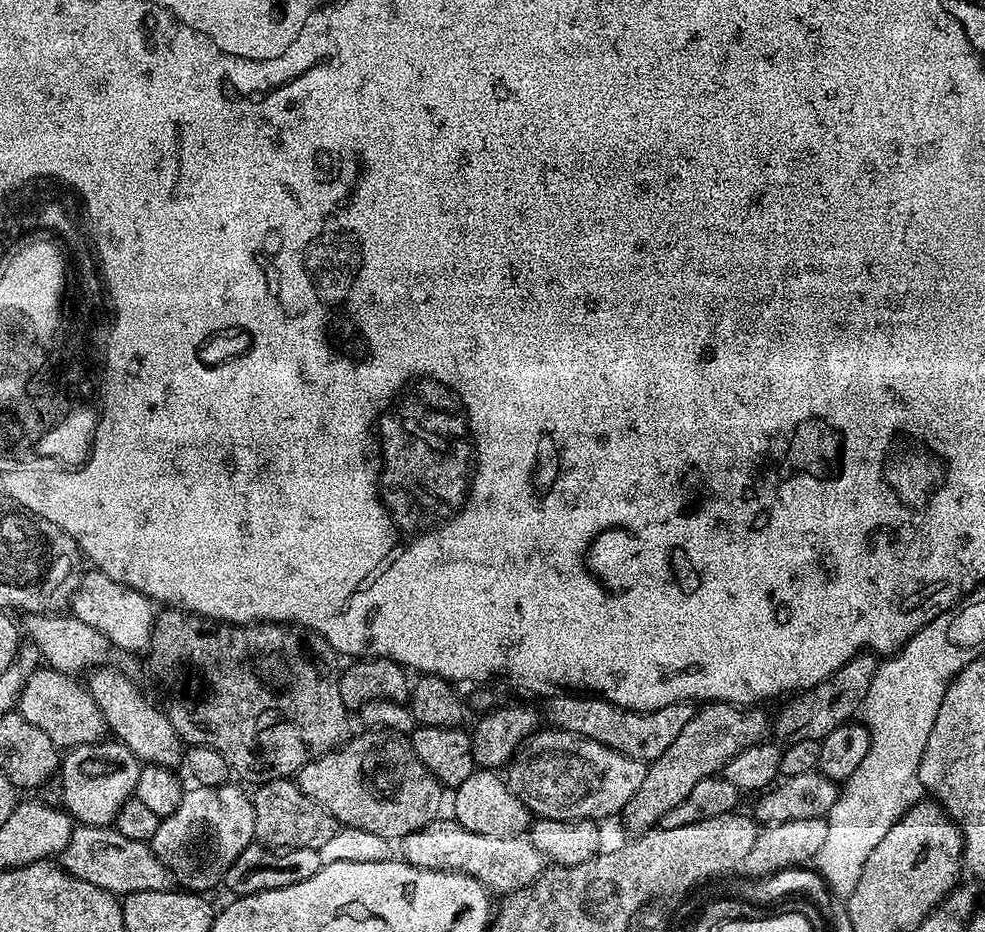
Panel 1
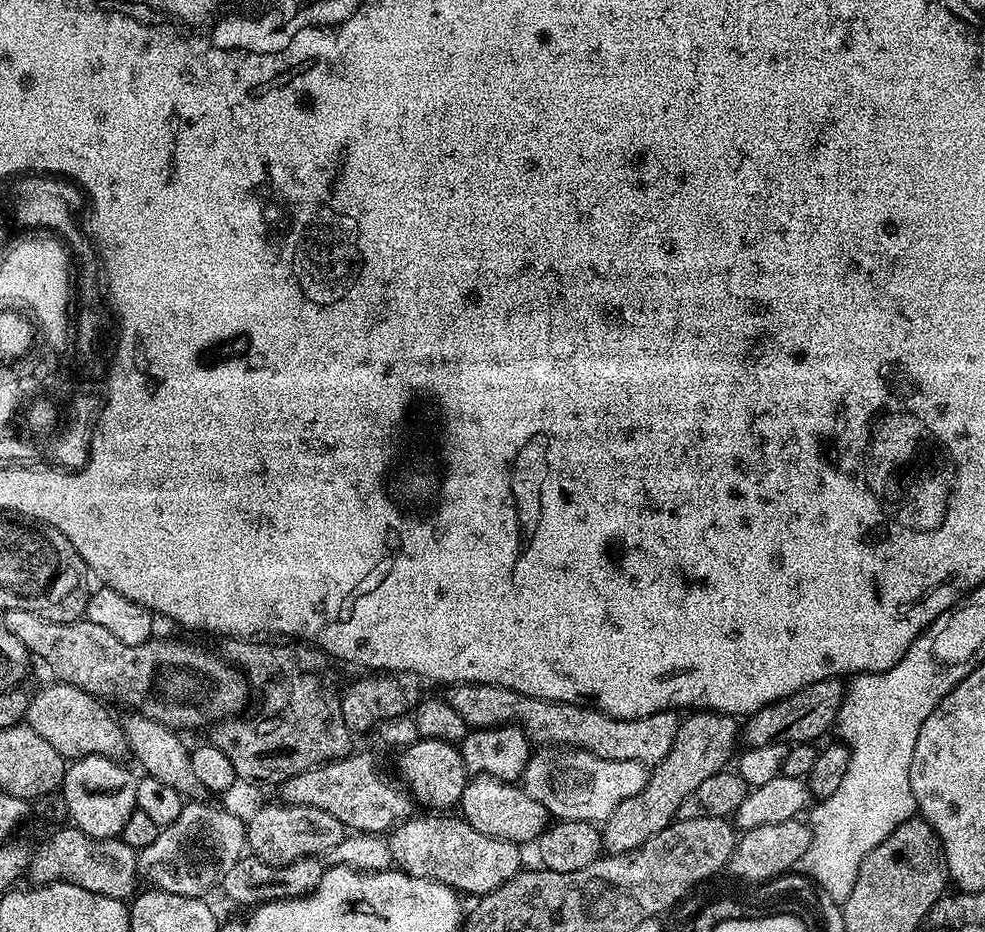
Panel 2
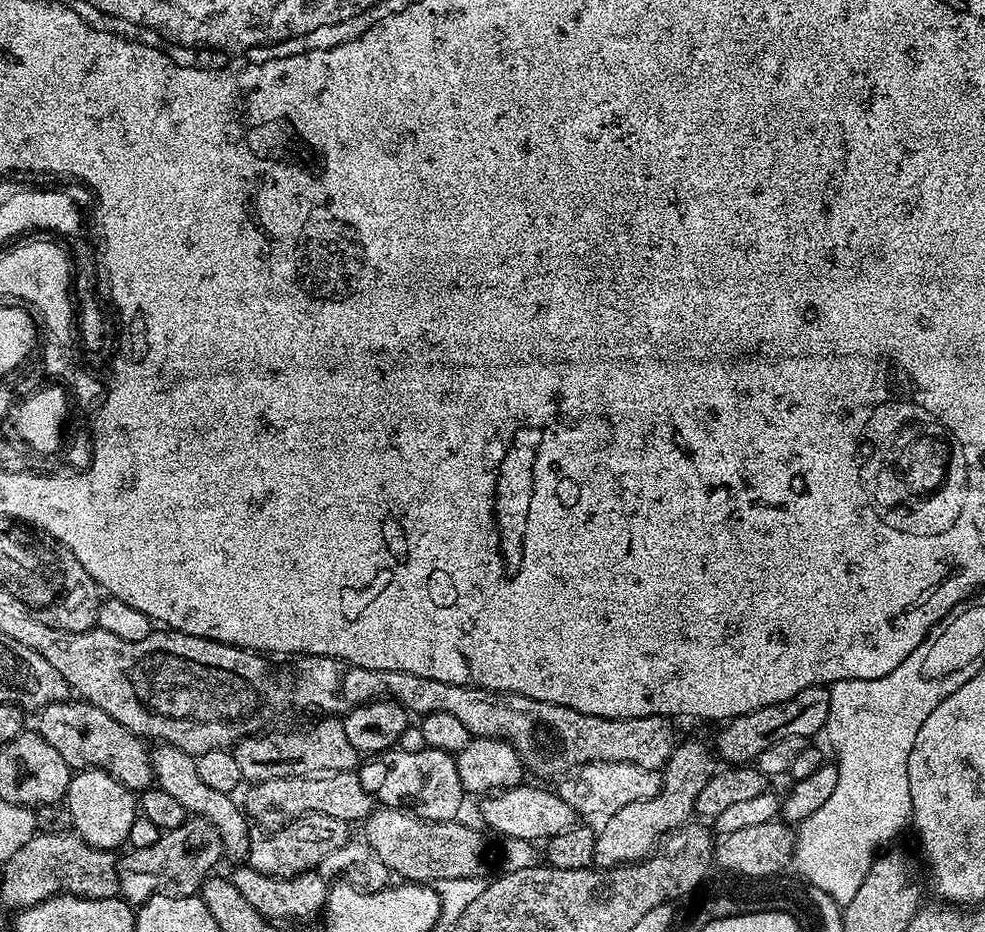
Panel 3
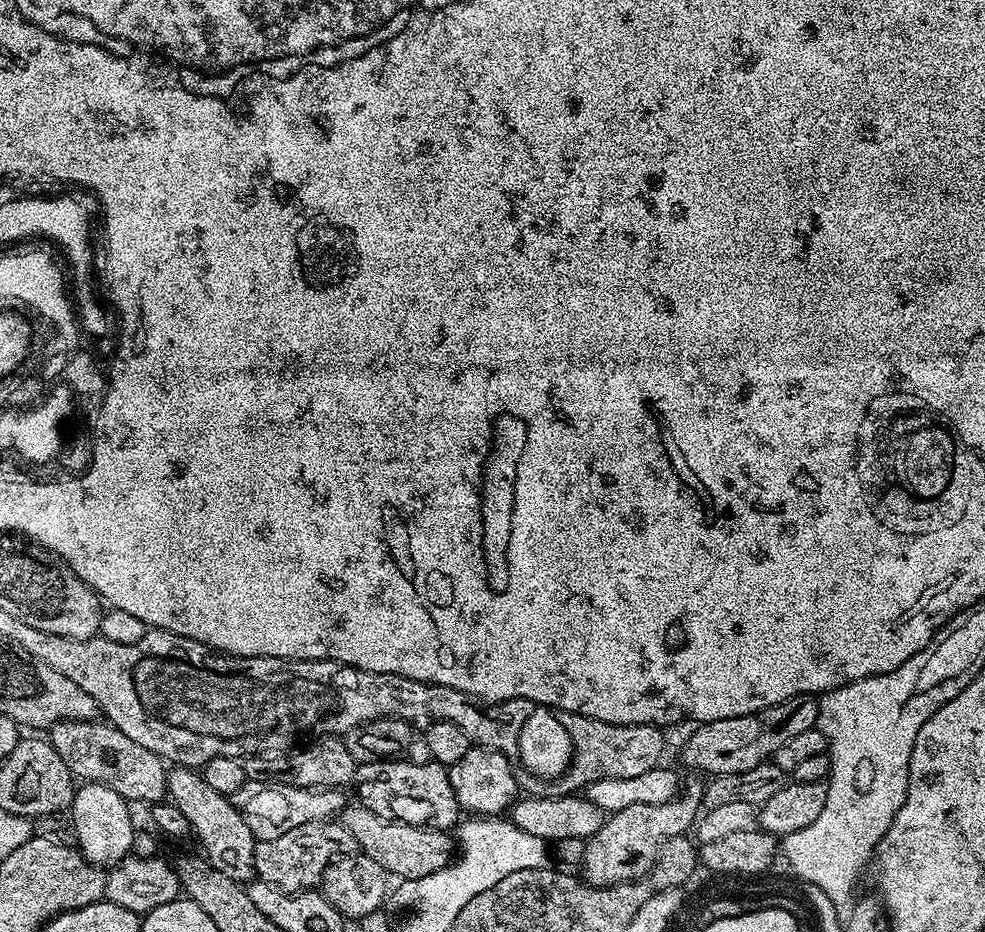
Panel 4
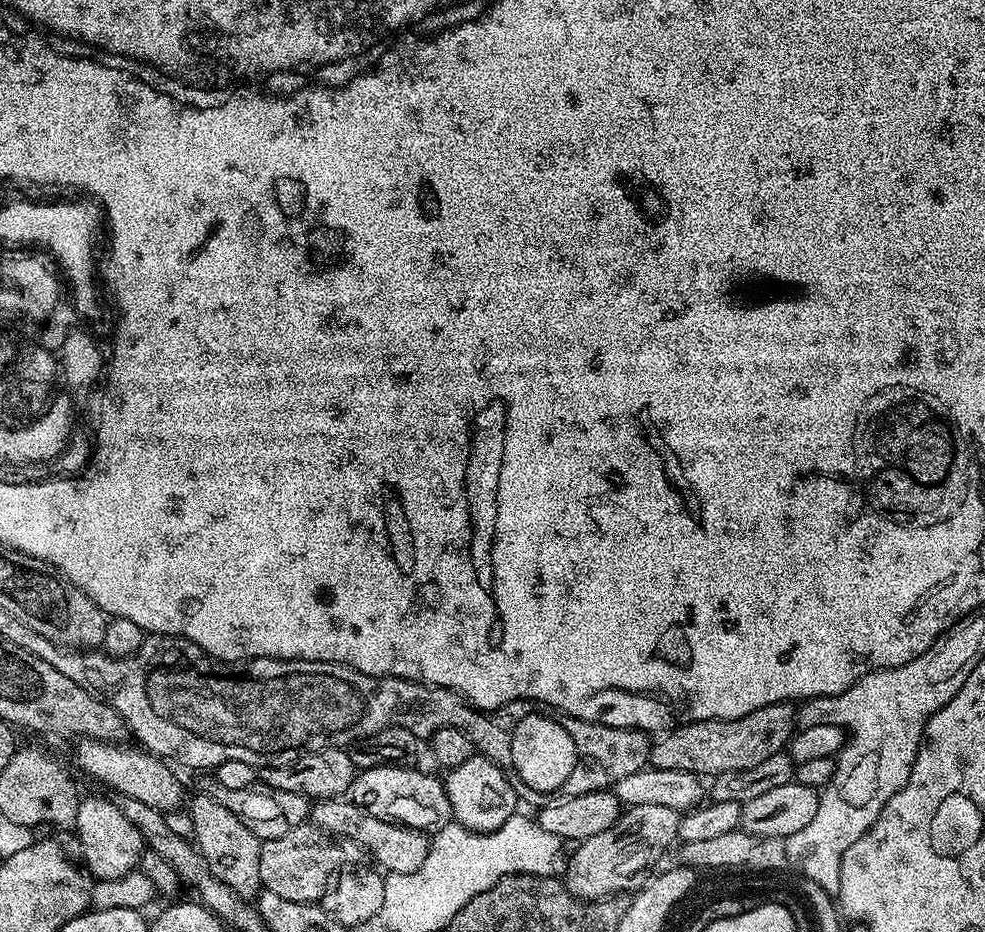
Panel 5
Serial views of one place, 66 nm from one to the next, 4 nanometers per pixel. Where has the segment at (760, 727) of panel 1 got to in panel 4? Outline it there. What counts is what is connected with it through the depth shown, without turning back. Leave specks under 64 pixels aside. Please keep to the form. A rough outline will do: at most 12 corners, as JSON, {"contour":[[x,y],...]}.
{"contour":[[704,784],[626,806],[586,841],[583,879],[638,880],[665,840],[693,831]]}

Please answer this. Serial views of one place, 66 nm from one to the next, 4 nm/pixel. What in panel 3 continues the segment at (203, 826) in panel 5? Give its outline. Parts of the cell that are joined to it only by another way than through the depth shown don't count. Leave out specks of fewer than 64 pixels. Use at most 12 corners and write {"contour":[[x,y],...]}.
{"contour":[[163,742],[152,775],[189,814],[218,830],[236,862],[250,827],[229,793],[205,786],[196,757]]}

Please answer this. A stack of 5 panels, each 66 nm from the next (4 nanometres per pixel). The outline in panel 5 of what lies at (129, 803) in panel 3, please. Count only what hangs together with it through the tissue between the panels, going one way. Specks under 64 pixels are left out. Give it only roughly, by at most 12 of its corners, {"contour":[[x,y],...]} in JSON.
{"contour":[[85,795],[75,832],[96,880],[122,878],[146,849],[115,799]]}

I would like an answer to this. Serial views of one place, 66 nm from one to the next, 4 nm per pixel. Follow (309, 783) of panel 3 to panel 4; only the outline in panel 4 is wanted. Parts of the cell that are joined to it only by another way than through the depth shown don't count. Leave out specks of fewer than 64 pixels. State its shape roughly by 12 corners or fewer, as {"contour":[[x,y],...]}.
{"contour":[[249,779],[230,797],[257,840],[344,811],[339,788]]}

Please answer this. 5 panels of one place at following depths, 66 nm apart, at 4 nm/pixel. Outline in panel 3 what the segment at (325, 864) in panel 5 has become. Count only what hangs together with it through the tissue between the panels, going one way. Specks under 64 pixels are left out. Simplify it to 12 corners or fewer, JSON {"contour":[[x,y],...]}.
{"contour":[[307,812],[253,831],[247,867],[271,876],[319,869],[349,844],[349,821]]}

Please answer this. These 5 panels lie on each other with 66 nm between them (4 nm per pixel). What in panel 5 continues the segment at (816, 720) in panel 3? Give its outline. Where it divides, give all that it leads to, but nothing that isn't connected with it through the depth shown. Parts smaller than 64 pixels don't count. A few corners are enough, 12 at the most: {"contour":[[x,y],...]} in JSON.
{"contour":[[791,703],[733,720],[682,724],[650,764],[701,778],[784,752]]}

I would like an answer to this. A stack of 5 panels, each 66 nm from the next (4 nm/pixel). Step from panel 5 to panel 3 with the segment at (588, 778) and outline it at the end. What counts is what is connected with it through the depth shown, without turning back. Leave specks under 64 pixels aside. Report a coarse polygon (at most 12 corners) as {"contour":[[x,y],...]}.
{"contour":[[546,704],[568,732],[572,769],[663,769],[678,737],[666,716],[611,720]]}

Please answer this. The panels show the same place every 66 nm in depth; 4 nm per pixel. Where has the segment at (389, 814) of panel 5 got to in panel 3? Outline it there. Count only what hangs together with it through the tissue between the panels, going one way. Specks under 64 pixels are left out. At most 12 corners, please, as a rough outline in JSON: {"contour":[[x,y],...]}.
{"contour":[[397,746],[358,775],[373,801],[455,820],[466,799],[455,755]]}

